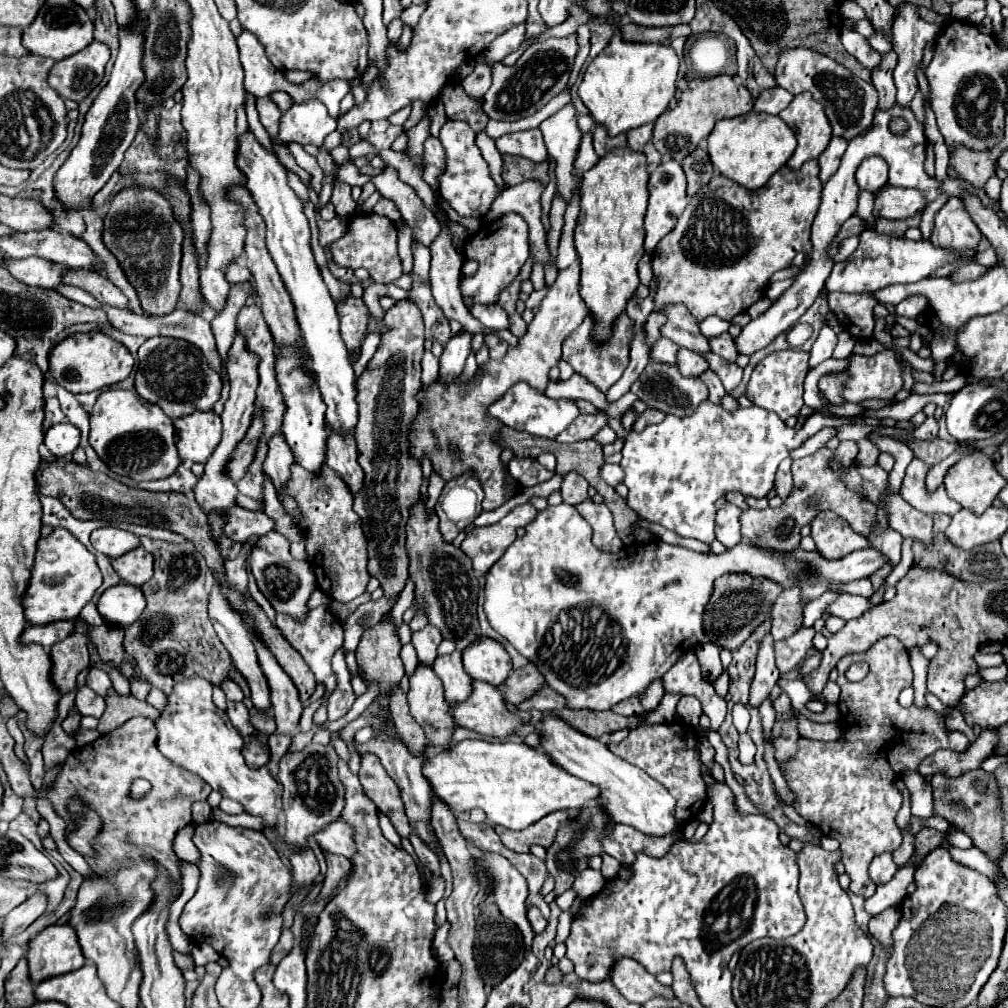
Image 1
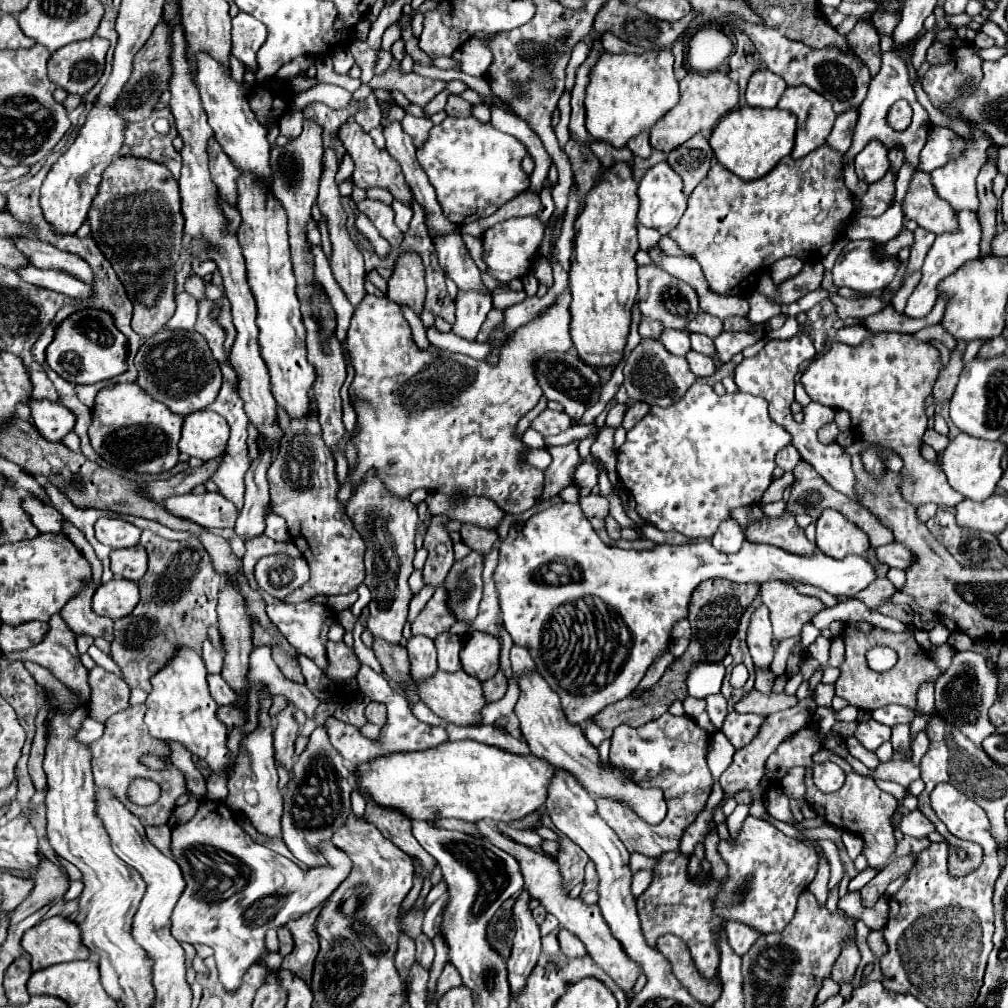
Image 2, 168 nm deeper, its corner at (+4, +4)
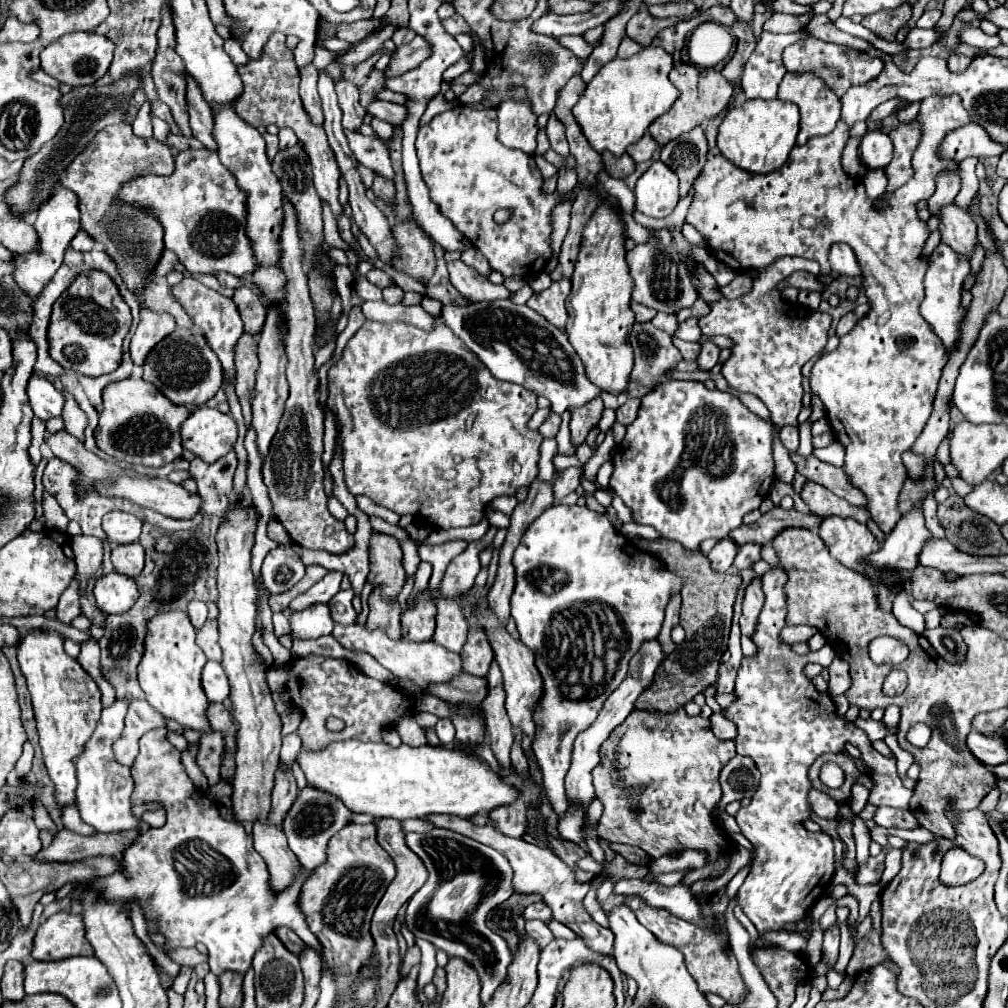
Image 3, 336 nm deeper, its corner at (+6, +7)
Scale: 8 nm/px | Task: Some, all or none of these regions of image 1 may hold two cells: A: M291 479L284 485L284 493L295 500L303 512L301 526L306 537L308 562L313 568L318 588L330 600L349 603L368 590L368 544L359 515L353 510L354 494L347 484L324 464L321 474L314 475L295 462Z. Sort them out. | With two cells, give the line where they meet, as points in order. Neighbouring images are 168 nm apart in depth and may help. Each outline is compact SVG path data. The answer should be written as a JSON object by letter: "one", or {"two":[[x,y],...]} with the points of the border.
{"A":"one"}

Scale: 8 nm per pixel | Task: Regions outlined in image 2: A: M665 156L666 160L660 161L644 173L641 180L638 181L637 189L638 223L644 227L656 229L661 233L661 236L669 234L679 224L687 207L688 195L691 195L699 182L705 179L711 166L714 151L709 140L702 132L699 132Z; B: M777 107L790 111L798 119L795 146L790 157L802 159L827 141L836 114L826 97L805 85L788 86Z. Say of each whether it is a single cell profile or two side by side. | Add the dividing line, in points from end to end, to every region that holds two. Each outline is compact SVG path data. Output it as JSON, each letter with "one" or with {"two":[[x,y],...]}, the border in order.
{"A":{"two":[[666,159],[666,162],[680,178],[682,191],[687,196]]},"B":"one"}

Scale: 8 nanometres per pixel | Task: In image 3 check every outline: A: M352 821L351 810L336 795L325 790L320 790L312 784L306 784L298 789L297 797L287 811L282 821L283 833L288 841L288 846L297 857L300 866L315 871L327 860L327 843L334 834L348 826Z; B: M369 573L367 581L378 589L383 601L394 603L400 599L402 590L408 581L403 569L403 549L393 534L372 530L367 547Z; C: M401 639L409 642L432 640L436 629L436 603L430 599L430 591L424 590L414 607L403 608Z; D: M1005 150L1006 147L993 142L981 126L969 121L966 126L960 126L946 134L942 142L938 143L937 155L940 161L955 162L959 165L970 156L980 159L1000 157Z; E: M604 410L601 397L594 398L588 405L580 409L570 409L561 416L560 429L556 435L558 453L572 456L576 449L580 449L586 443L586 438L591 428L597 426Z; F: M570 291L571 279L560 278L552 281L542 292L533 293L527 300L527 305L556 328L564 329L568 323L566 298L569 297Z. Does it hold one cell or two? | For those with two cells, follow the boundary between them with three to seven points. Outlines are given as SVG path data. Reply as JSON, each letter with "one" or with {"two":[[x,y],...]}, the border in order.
{"A":"one","B":"one","C":"one","D":"one","E":{"two":[[570,411],[569,436],[570,443],[575,449]]},"F":"one"}

